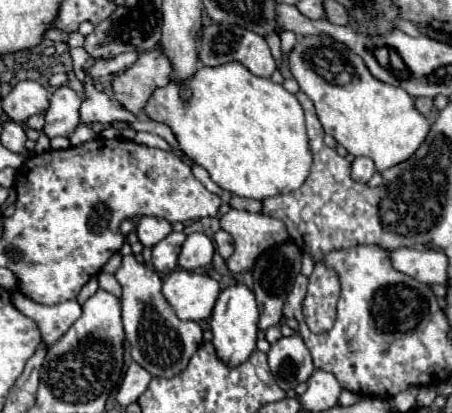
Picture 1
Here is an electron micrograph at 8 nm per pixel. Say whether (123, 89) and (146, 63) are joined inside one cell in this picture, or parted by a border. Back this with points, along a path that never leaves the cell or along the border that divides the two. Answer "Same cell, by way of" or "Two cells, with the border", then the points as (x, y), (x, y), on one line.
Same cell, by way of (141, 80)

